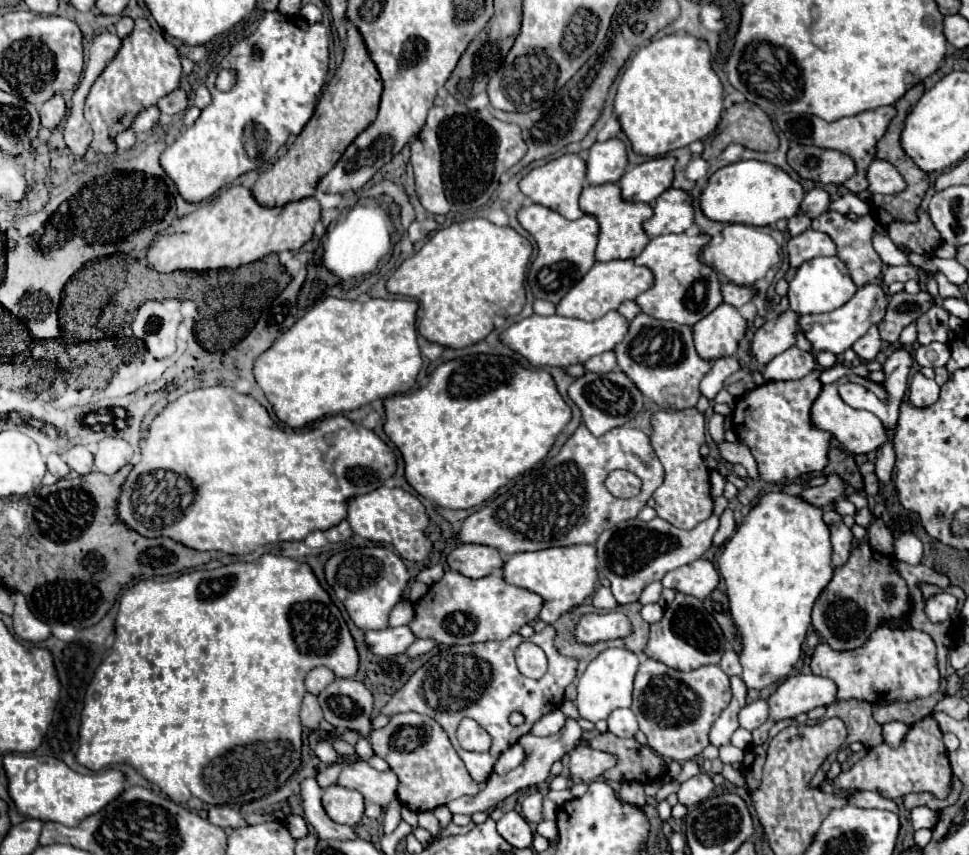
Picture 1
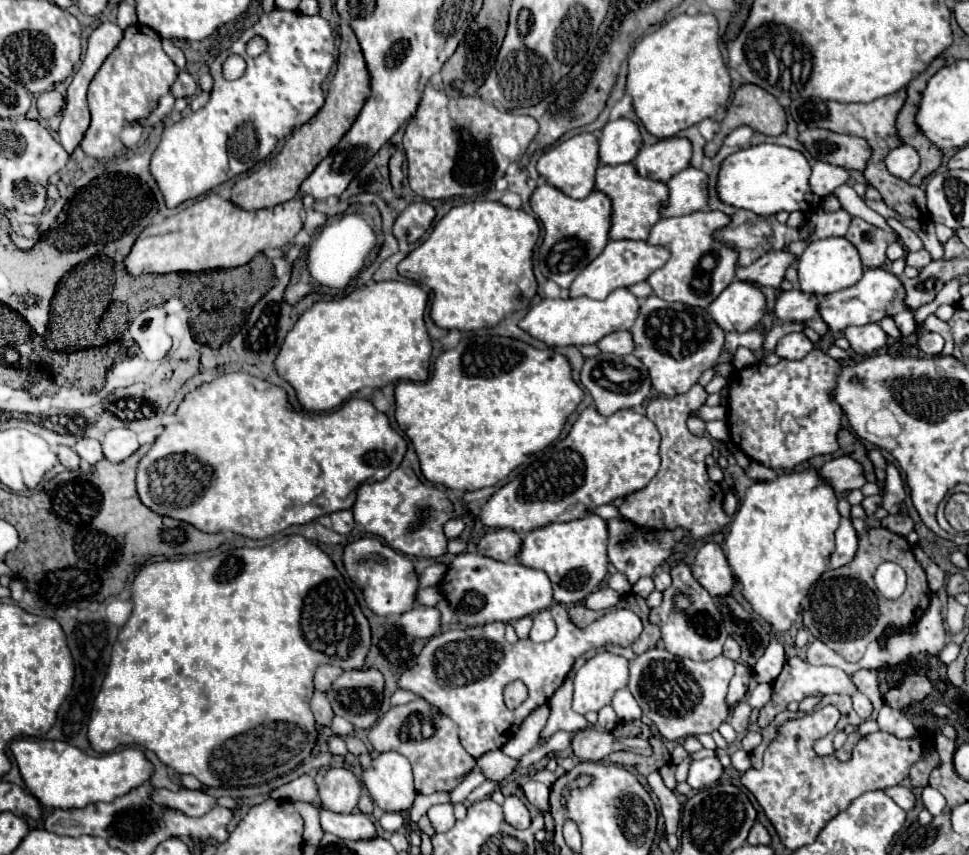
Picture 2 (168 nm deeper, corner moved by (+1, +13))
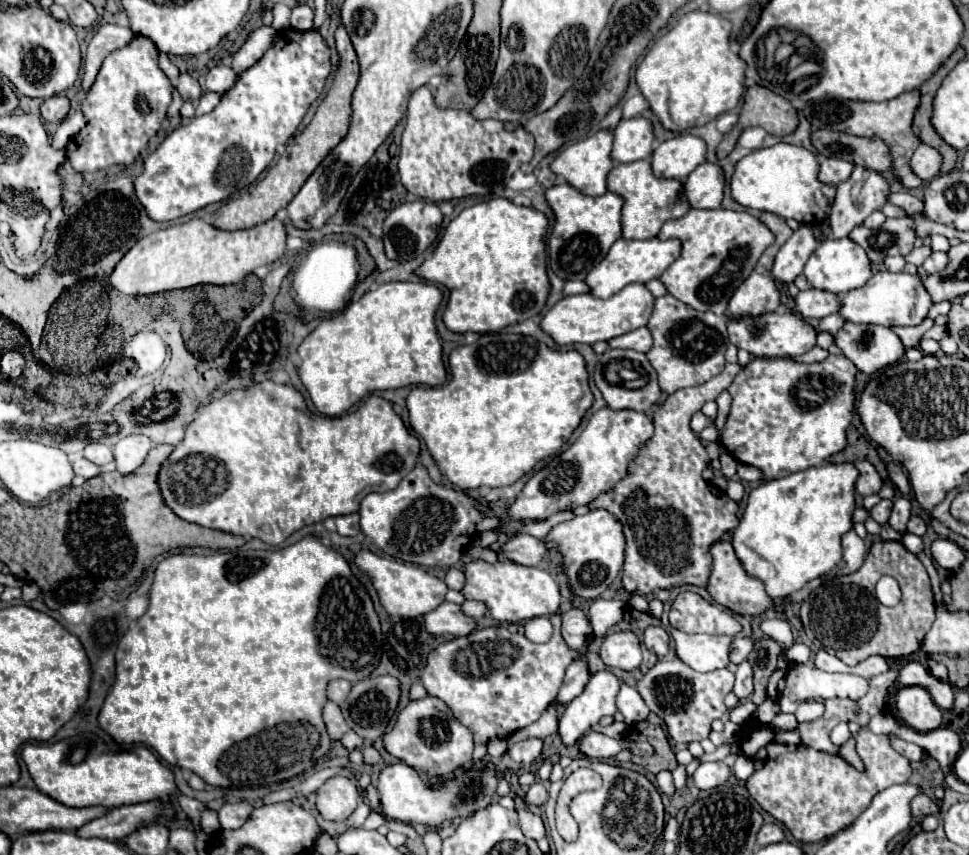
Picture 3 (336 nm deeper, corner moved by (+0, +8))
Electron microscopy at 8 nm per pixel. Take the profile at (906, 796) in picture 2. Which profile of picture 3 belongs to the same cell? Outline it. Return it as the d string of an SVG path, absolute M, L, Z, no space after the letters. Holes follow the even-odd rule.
M918 793L912 801L910 801L910 811L912 817L924 817L930 813L938 813L938 803L930 797L926 797L924 793Z

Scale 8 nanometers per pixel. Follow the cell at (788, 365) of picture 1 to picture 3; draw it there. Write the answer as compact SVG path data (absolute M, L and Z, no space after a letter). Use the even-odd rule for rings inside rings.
M786 311L782 315L766 313L760 317L730 319L728 335L732 345L736 345L738 349L746 349L754 357L798 357L816 345L816 331L808 323L804 323L798 313L792 311Z

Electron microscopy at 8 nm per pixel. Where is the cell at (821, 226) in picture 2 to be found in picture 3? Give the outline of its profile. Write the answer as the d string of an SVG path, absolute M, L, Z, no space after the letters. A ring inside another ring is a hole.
M854 167L850 179L840 183L836 191L836 199L828 217L832 225L832 237L848 237L856 225L860 225L872 211L886 203L886 195L888 183L880 173Z

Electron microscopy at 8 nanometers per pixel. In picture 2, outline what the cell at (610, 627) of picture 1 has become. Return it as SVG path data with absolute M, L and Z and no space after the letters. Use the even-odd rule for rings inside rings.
M553 604L551 614L557 624L557 634L553 640L543 644L535 644L529 638L509 644L505 640L503 622L465 630L447 630L439 636L433 636L425 644L415 666L401 676L399 688L415 692L455 720L459 726L461 744L473 758L479 758L489 750L497 750L519 730L521 722L537 706L549 702L577 658L609 644L631 646L643 630L639 616L631 610L613 610L585 630L579 630L575 624L571 624L563 604ZM513 680L523 680L527 684L529 698L519 708L509 710L503 702L503 688Z

